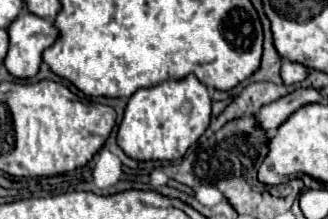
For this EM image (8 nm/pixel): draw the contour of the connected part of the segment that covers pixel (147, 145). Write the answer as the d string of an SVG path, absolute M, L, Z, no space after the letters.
M196 76L166 80L152 88L138 90L124 112L118 128L118 146L134 160L178 160L206 132L210 124L212 100Z

